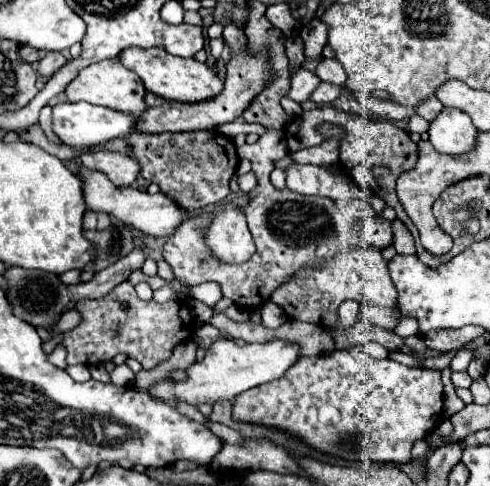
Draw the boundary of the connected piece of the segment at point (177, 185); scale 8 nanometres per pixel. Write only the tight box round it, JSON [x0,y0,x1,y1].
[91,131,239,211]

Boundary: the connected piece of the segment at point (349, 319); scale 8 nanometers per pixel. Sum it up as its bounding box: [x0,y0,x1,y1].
[329,301,361,333]

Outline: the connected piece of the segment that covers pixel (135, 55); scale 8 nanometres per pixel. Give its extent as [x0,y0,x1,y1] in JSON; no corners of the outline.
[119,47,223,103]

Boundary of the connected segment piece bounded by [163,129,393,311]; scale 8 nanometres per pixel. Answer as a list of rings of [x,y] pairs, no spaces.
[[[271,131],[255,143],[255,145],[241,145],[237,147],[239,157],[251,161],[251,171],[257,177],[255,189],[249,193],[249,203],[243,205],[243,215],[247,219],[249,231],[253,233],[253,241],[257,245],[257,251],[251,255],[245,263],[219,263],[219,259],[211,259],[211,251],[207,251],[207,243],[203,243],[203,227],[207,227],[207,215],[195,215],[195,219],[183,223],[175,235],[169,237],[165,245],[165,259],[173,267],[175,277],[179,283],[193,287],[205,281],[215,281],[221,287],[223,297],[231,299],[241,309],[257,309],[271,293],[287,283],[295,271],[301,271],[303,267],[315,267],[315,263],[323,263],[325,257],[337,255],[337,251],[349,251],[351,247],[375,247],[385,249],[391,245],[393,233],[391,223],[385,219],[371,219],[359,225],[359,231],[349,227],[343,213],[335,207],[331,199],[325,197],[307,197],[293,193],[289,189],[275,189],[269,181],[269,163],[275,163],[275,159],[281,159],[287,155],[287,147],[283,141],[281,131]]]

